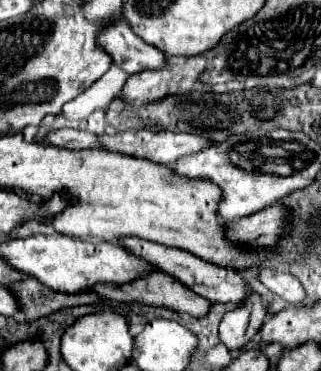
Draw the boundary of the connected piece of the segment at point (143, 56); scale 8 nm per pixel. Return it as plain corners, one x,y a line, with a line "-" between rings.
122,17
106,23
96,37
96,47
106,51
112,57
112,63
130,75
146,69
158,69
166,63
166,55
134,35

